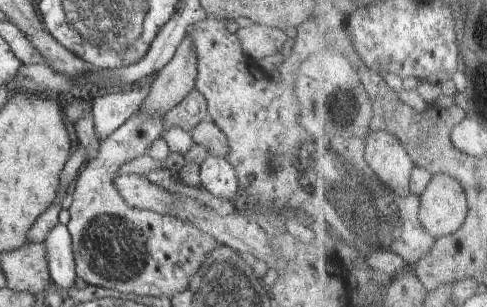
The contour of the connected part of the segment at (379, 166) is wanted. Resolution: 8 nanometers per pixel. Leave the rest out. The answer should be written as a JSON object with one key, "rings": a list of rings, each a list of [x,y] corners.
{"rings":[[[372,130],[368,139],[367,159],[373,169],[398,194],[412,195],[414,171],[419,164],[406,143],[388,131]]]}

